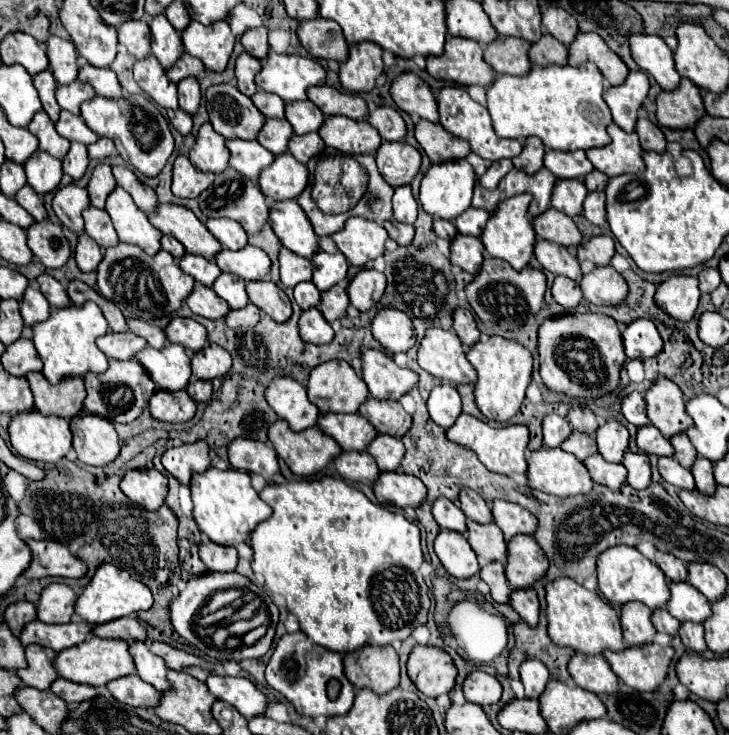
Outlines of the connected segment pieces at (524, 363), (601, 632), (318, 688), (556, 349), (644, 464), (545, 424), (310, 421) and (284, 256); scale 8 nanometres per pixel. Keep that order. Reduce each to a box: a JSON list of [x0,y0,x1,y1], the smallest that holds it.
[[468,335,532,421],[544,577,624,655],[266,631,354,717],[538,313,626,399],[622,451,650,489],[542,413,572,447],[264,377,320,431],[278,247,312,287]]

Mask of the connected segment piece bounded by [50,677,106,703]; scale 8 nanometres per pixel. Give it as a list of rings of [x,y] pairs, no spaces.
[[[56,679],[50,687],[52,693],[56,693],[60,699],[68,701],[68,703],[82,703],[84,699],[94,699],[96,695],[104,695],[106,691],[100,687],[92,687],[92,685],[80,685],[68,679]]]

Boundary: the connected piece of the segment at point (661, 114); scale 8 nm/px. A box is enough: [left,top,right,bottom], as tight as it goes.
[656,79,706,129]

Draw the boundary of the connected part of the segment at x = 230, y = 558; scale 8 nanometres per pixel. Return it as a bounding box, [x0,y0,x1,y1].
[200,541,238,571]

